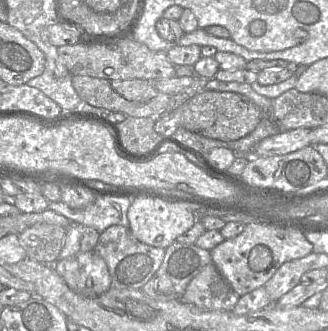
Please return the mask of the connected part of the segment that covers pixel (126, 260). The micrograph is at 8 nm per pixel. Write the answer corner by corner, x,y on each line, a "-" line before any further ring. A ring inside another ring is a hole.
112,225
100,233
94,251
104,259
111,277
111,287
142,289
160,268
166,249
153,247
140,242
129,228

